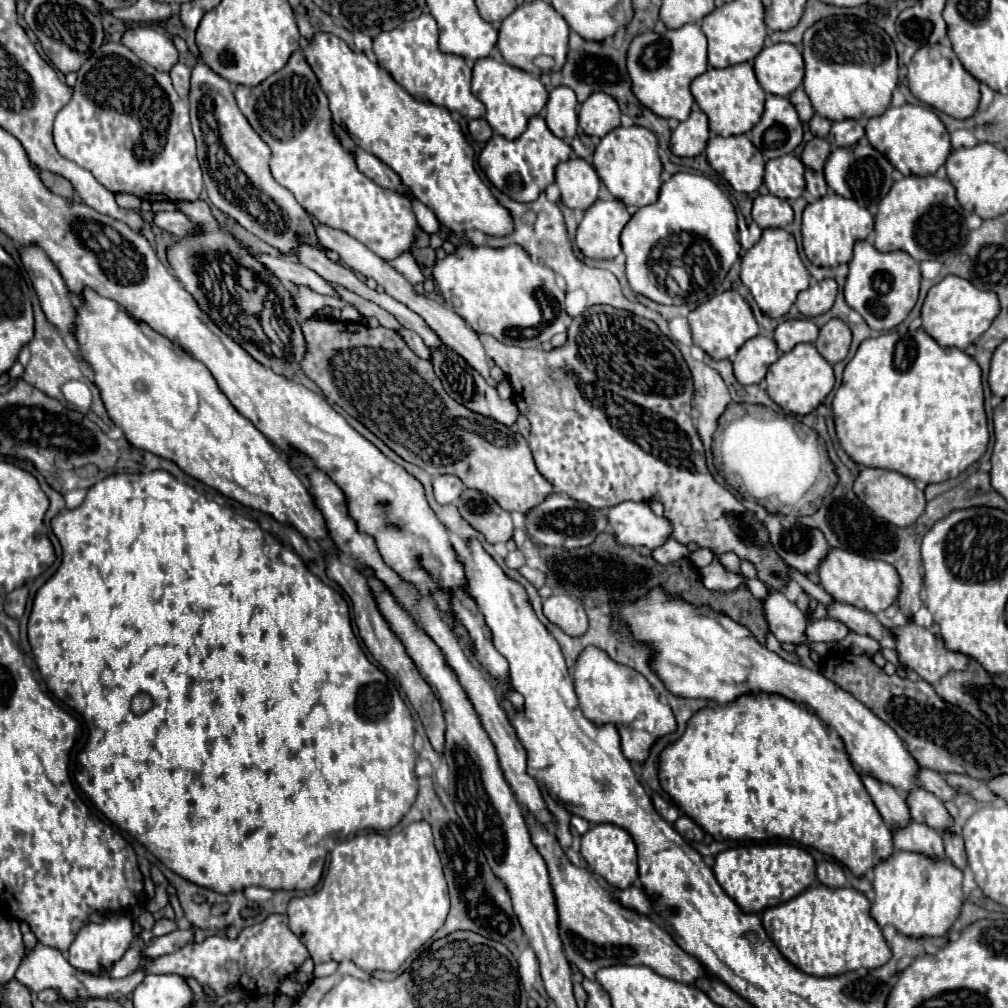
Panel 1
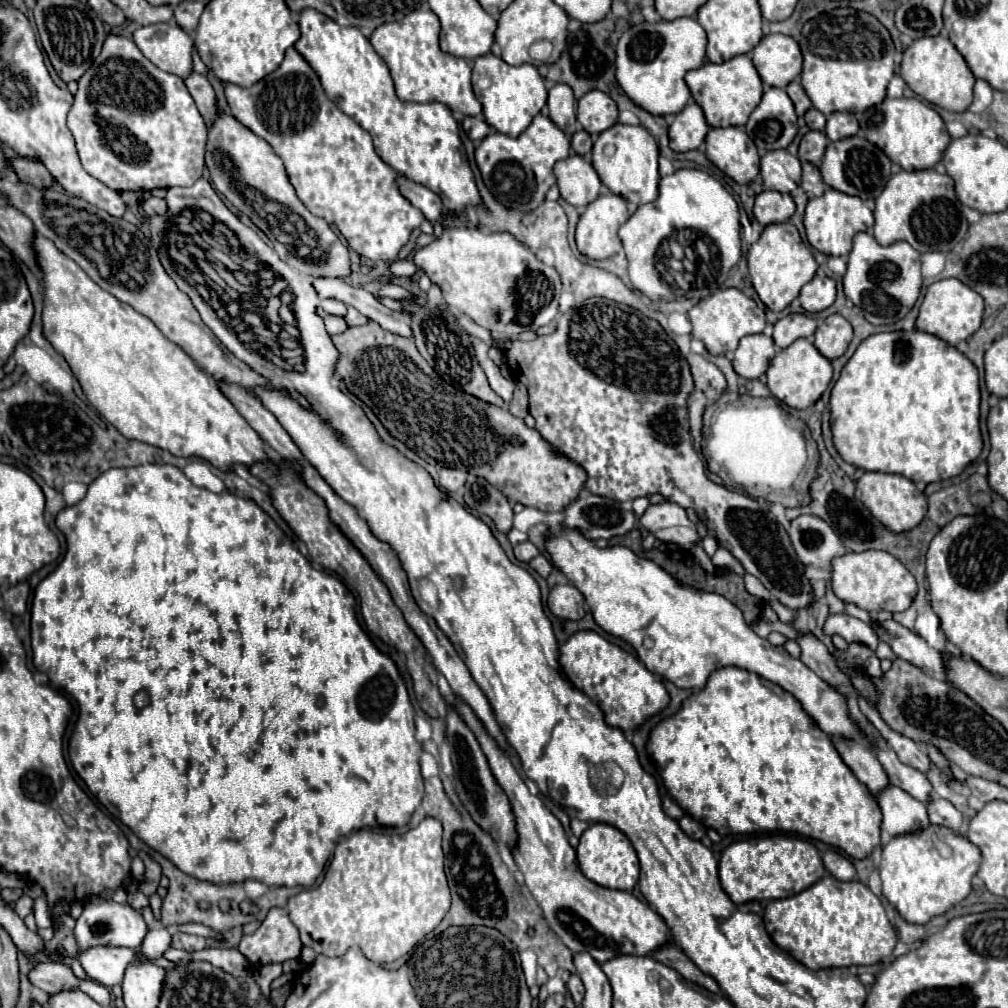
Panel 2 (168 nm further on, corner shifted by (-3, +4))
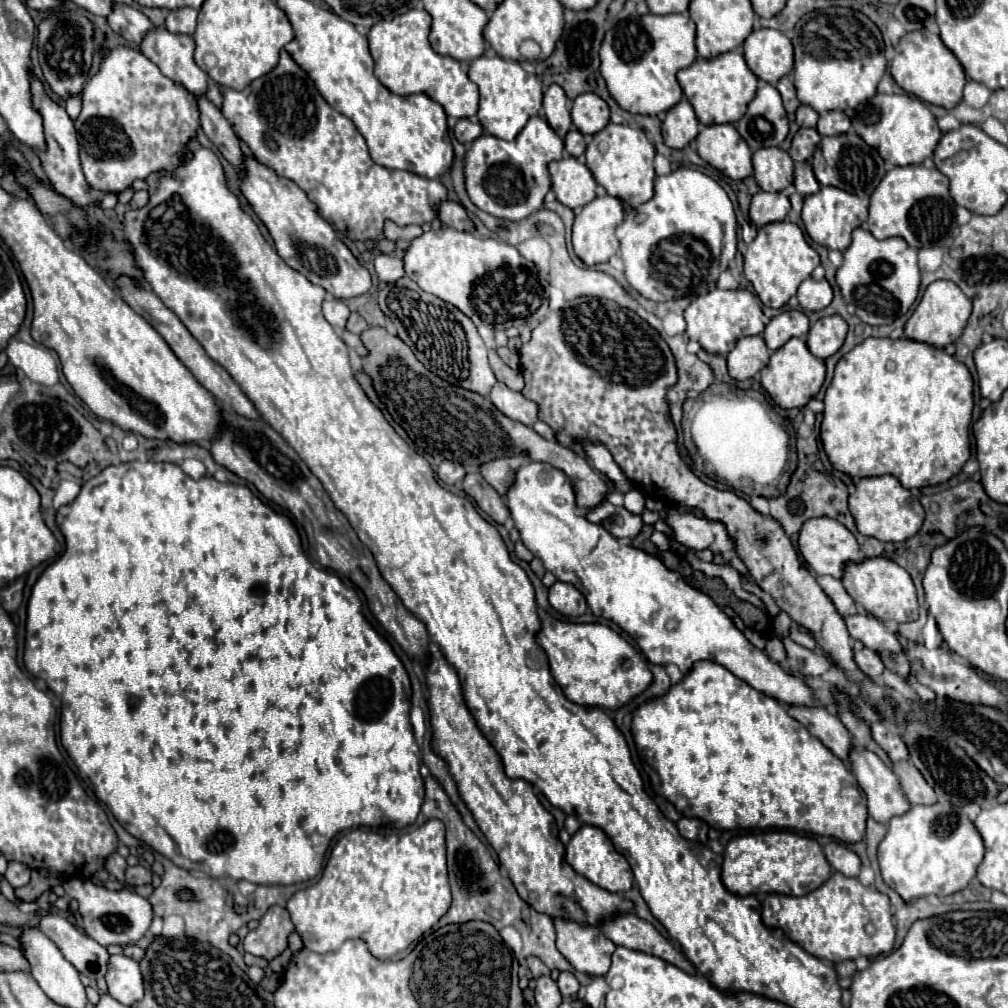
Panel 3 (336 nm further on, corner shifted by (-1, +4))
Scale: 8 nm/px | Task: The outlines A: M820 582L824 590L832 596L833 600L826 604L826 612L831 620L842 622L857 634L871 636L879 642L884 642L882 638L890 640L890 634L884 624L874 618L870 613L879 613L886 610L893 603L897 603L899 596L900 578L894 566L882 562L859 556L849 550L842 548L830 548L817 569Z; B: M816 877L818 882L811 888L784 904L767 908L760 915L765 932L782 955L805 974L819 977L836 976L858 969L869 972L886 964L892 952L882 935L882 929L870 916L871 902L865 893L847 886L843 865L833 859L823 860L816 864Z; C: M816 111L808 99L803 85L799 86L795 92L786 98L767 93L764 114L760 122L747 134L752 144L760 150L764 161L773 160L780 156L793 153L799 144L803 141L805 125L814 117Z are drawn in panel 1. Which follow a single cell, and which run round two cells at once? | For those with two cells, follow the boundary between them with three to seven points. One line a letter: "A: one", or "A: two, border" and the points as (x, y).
A: two, border (833, 599), (850, 603), (866, 611)
B: two, border (817, 882), (832, 888), (846, 886)
C: two, border (789, 98), (796, 115), (805, 124)

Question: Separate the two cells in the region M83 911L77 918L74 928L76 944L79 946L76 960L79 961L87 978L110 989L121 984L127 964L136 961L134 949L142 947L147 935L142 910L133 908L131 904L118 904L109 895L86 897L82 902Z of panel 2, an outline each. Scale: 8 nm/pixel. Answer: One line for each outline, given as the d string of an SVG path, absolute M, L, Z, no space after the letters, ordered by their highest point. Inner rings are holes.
M94 895L86 897L82 902L83 911L77 918L74 928L76 944L79 949L86 950L91 946L114 946L137 949L147 935L142 910L133 908L131 904L118 904L109 895Z
M114 946L80 949L76 960L87 973L88 979L110 990L116 984L121 984L127 964L136 961L134 949Z

